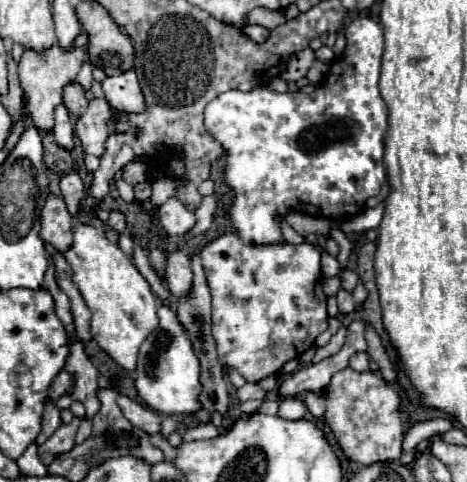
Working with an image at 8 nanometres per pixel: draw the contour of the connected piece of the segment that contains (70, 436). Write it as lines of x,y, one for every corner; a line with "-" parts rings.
72,418
70,424
62,424
62,426
38,448
38,452
40,452
38,456
40,456
40,460
42,460
44,464
50,464
56,454
72,450
78,424
80,424
80,418

